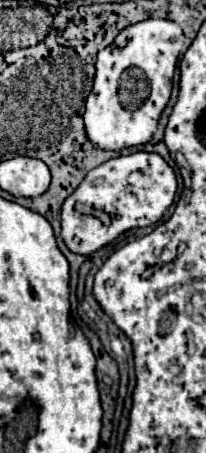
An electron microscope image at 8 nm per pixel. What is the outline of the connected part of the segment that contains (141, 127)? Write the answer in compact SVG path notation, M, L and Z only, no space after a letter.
M149 18L127 26L111 46L99 52L93 90L85 104L85 134L101 150L125 150L147 144L159 124L171 90L185 36L173 20Z

